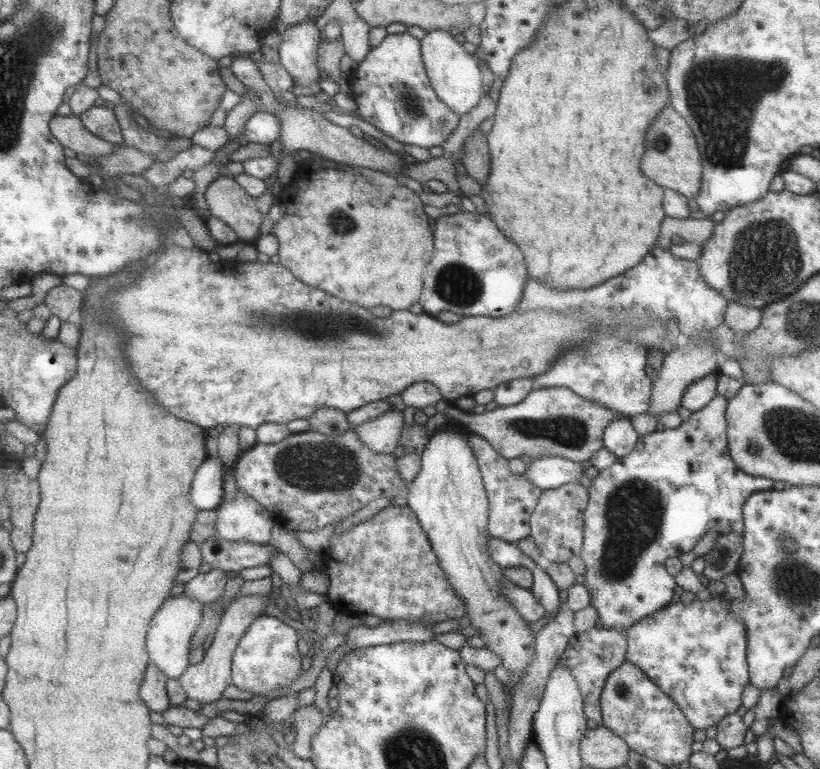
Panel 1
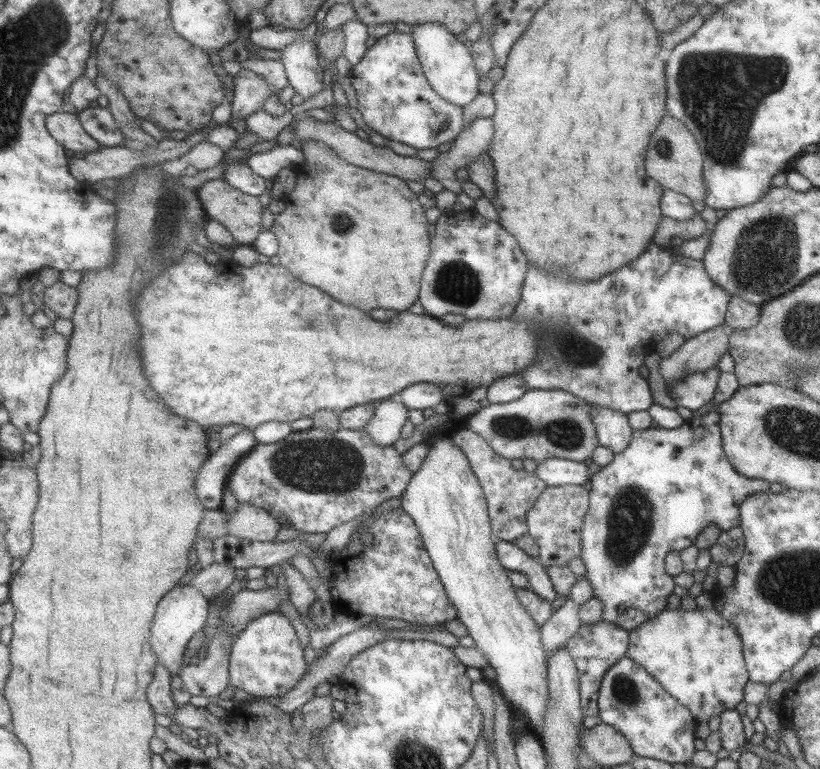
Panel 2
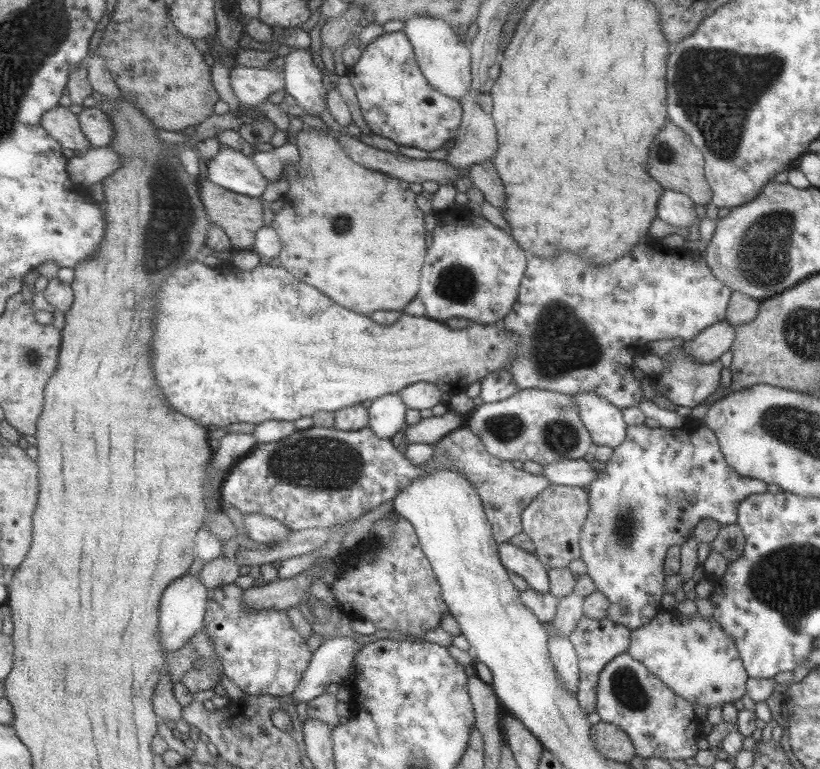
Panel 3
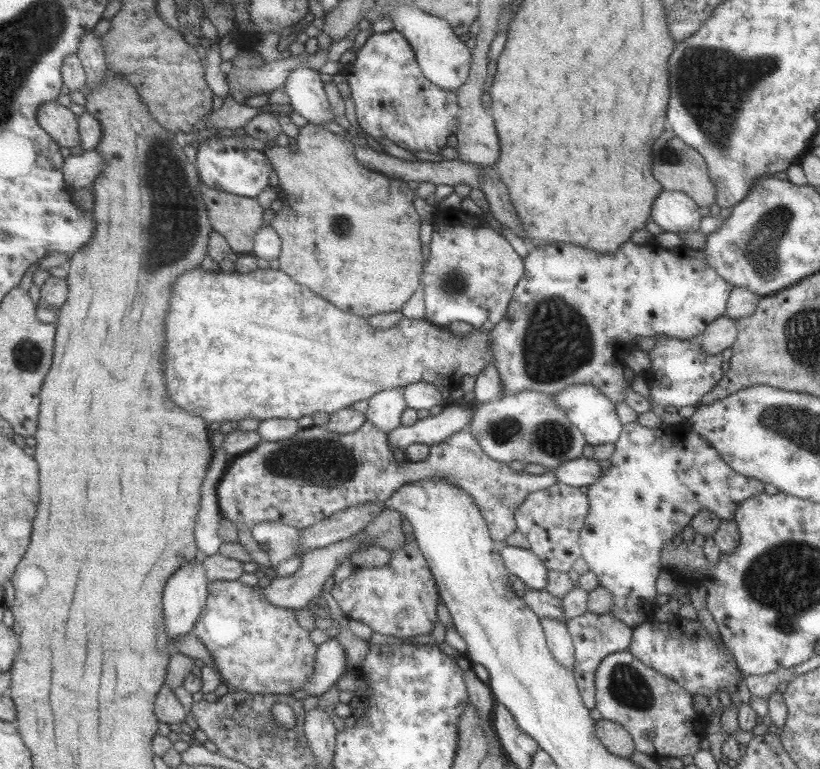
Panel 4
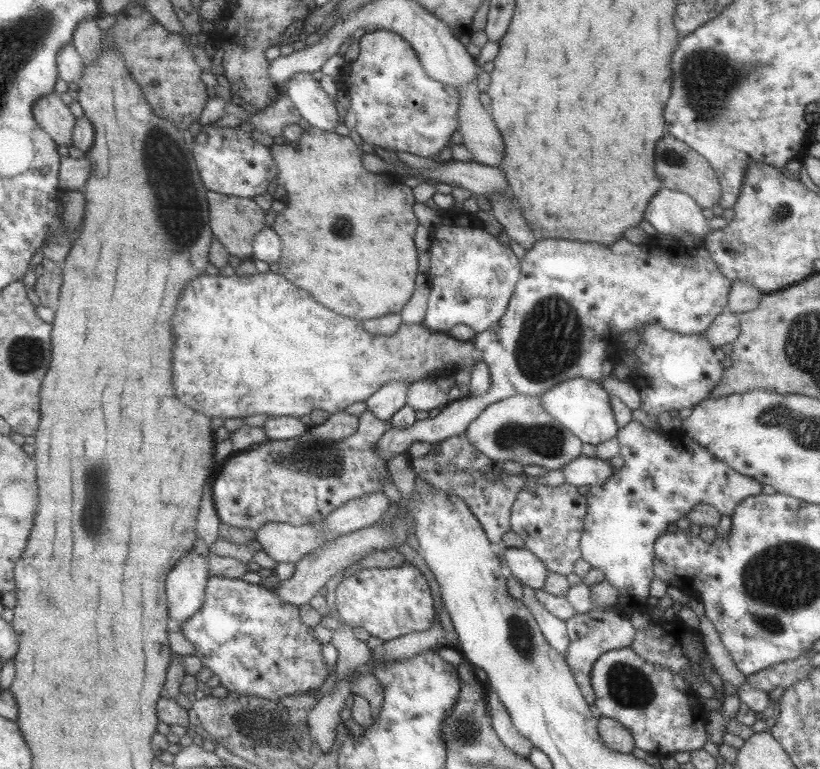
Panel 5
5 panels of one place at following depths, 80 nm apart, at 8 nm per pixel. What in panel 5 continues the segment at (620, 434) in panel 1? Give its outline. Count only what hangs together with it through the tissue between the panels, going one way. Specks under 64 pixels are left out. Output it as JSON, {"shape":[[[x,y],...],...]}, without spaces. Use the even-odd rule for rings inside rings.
{"shape":[[[573,377],[544,390],[538,397],[543,410],[582,443],[596,445],[617,432],[618,426],[614,421],[610,395],[594,380]]]}

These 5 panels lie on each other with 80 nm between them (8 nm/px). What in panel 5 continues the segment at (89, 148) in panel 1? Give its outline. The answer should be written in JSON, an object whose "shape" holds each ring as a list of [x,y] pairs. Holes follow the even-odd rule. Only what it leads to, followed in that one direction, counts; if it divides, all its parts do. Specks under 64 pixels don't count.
{"shape":[[[55,91],[35,100],[31,106],[31,113],[35,123],[53,142],[57,145],[71,146],[71,132],[76,119]]]}

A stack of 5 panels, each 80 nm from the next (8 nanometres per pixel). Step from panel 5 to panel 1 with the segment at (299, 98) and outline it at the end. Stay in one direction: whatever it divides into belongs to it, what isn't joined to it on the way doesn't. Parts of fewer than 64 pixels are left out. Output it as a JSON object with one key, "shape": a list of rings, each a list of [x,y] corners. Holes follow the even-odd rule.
{"shape":[[[315,20],[287,26],[281,35],[278,63],[291,75],[296,86],[315,86],[319,78],[316,52],[321,27]]]}

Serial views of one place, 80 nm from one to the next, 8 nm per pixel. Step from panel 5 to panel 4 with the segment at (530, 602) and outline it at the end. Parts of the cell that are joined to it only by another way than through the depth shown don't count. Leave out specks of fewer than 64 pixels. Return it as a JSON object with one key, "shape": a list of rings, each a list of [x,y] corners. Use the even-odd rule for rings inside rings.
{"shape":[[[541,616],[538,619],[546,639],[547,649],[551,653],[551,656],[559,664],[565,665],[572,672],[574,663],[573,644],[566,630],[564,620],[545,616]]]}

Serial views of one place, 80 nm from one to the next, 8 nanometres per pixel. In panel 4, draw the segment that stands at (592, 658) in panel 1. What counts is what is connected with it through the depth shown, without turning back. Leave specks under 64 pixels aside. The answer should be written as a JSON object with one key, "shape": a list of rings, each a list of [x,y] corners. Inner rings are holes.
{"shape":[[[587,611],[580,616],[566,619],[565,627],[573,644],[574,663],[572,675],[574,676],[583,706],[587,710],[592,710],[595,707],[594,672],[604,656],[612,652],[627,651],[629,644],[631,644],[632,629],[622,620],[611,616],[609,613],[591,614],[591,612]]]}

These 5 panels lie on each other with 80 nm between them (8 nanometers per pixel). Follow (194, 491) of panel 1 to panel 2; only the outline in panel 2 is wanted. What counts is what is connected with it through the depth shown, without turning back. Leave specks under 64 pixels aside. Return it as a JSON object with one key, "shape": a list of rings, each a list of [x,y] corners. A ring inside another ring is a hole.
{"shape":[[[243,429],[231,438],[220,443],[218,449],[212,452],[200,466],[195,479],[195,490],[205,509],[221,509],[221,494],[225,488],[226,478],[238,459],[249,452],[257,444],[252,429]]]}

